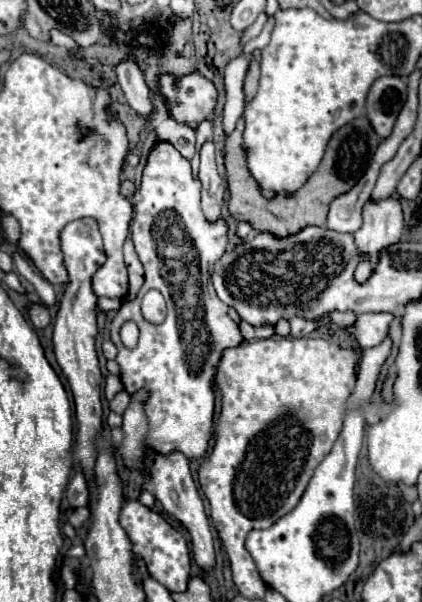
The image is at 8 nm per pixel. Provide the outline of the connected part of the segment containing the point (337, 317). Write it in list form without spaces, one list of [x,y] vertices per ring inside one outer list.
[[[333,312],[331,314],[331,322],[345,330],[347,326],[351,326],[355,322],[355,314],[353,312]]]

